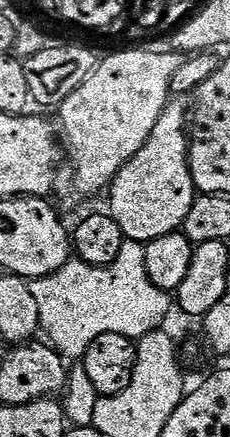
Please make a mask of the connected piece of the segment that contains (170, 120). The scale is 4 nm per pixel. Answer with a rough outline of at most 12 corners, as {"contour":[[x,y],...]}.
{"contour":[[170,101],[107,188],[126,240],[182,230],[199,194]]}

